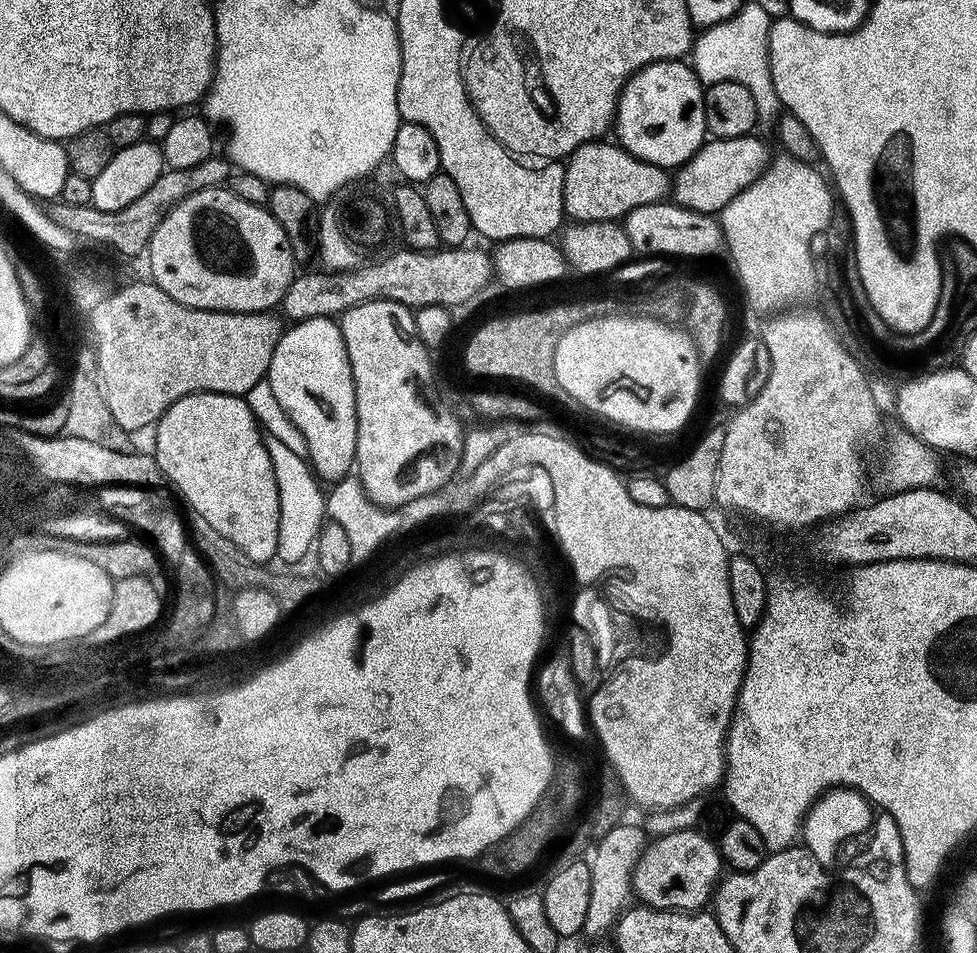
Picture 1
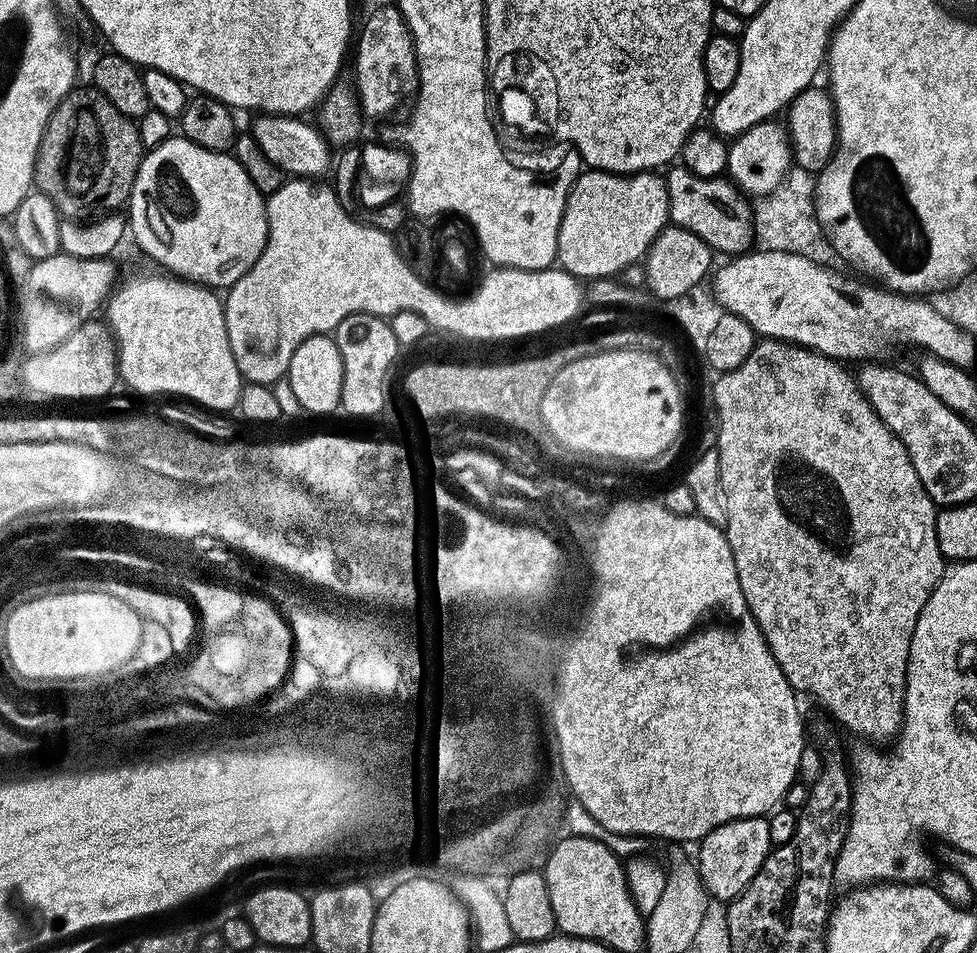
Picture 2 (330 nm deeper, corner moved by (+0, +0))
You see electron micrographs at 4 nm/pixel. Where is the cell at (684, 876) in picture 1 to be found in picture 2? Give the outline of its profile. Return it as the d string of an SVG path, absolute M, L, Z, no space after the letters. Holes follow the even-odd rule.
M764 816L731 820L710 830L710 834L706 834L698 844L700 878L708 896L718 902L733 900L748 885L750 878L758 874L762 862L766 862L773 847L770 842L770 826Z

